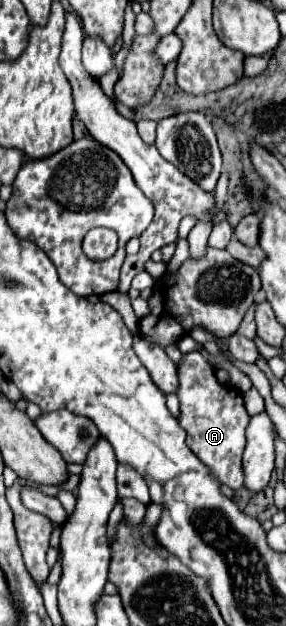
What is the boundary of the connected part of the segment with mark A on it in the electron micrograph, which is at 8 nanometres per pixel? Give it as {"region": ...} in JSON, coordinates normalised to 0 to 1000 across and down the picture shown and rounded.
{"region":[[[696,562],[640,565],[633,578],[619,581],[626,597],[626,677],[654,690],[654,712],[682,722],[682,728],[724,741],[766,770],[794,773],[815,783],[850,780],[850,744],[843,725],[857,716],[857,684],[871,677],[871,661],[850,645],[850,629],[801,617],[766,613],[752,591]]]}

